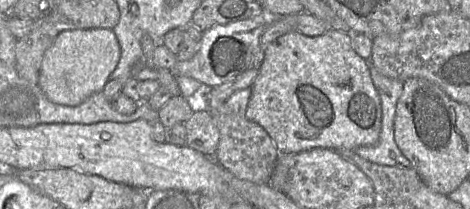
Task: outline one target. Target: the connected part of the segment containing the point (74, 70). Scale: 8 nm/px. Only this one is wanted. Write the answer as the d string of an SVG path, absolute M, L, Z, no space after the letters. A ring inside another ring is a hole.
M113 29L62 31L44 53L39 72L39 87L53 103L78 105L92 94L103 90L120 57L120 44Z

